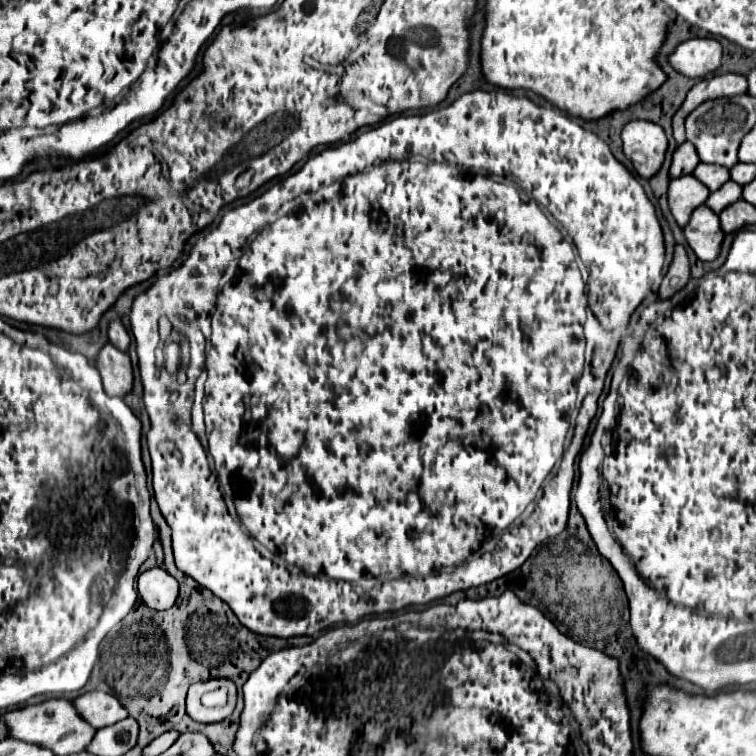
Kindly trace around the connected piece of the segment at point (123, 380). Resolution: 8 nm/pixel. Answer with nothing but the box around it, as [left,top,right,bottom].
[96,343,132,397]

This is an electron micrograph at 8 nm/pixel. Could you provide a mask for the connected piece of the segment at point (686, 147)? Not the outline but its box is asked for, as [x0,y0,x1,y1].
[670,141,700,177]

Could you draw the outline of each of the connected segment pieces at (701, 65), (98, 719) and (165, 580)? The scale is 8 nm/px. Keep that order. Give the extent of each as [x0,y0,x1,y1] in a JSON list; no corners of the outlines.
[[668,39,722,79],[74,691,128,729],[138,567,178,609]]

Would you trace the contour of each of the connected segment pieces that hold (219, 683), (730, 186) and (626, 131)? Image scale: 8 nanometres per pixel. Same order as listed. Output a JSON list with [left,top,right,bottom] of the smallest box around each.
[[186,679,236,723],[706,181,742,213],[622,121,668,179]]

